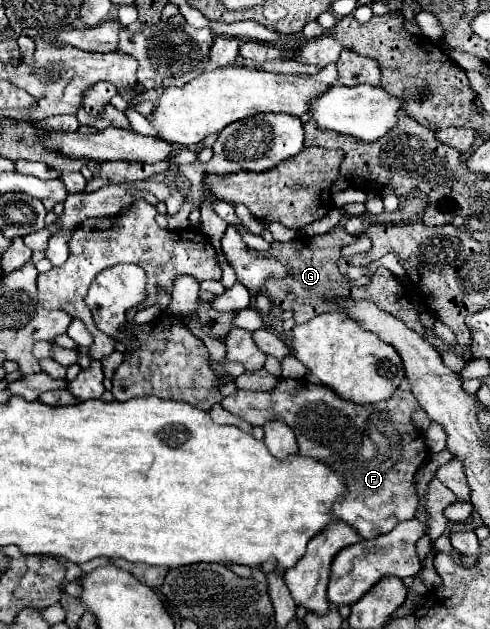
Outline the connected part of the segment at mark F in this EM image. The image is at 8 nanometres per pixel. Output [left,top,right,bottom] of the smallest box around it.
[222,377,428,539]

